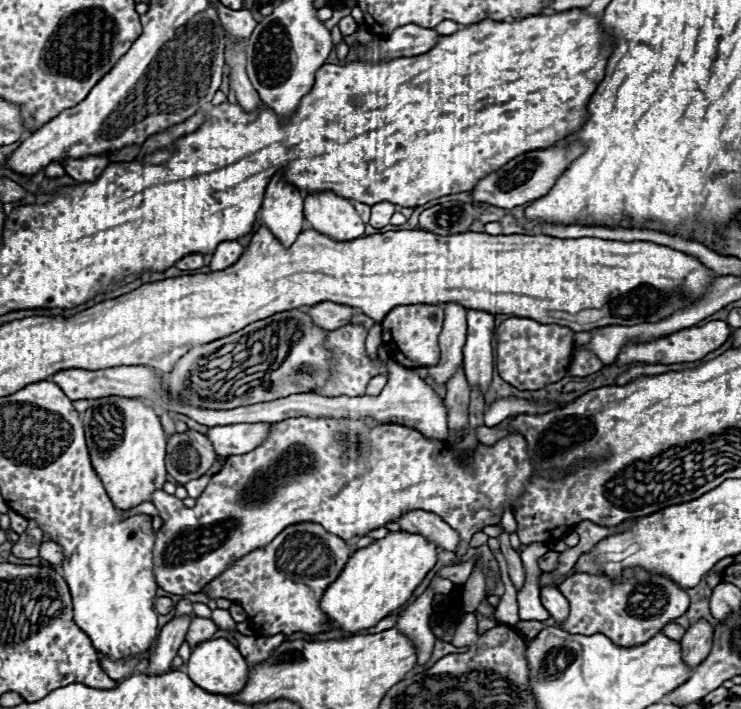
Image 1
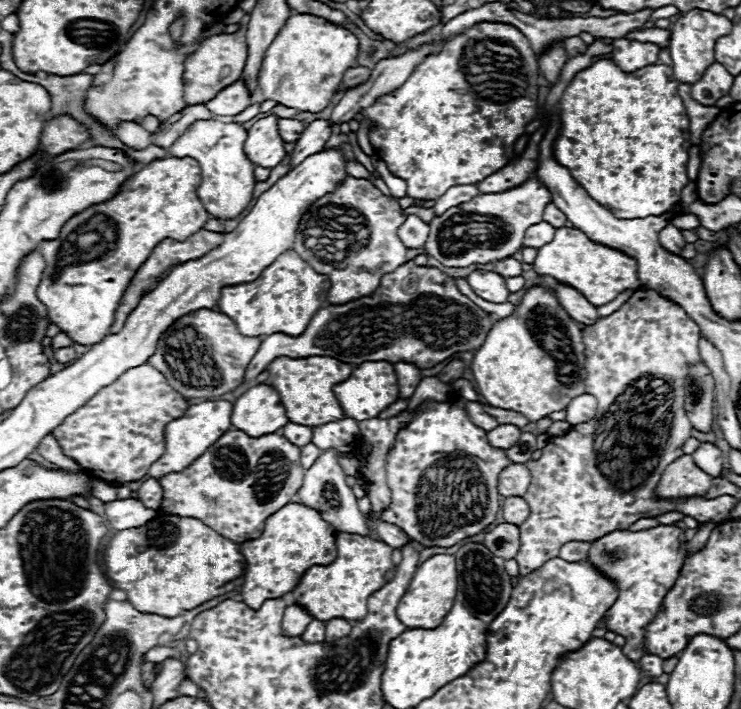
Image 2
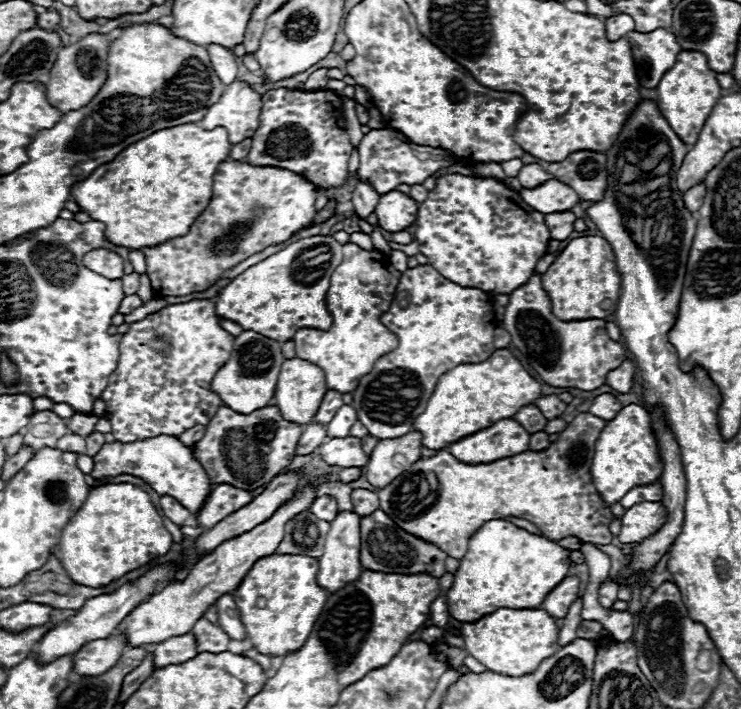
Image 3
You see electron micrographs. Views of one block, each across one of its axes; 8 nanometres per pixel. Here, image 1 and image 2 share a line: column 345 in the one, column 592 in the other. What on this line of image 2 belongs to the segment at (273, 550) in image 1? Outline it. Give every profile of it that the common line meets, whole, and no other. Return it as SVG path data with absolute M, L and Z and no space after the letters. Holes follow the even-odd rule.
M656 526L650 530L630 532L630 530L616 530L610 534L604 534L602 538L594 540L588 550L588 562L594 564L594 568L610 578L618 588L618 598L604 614L604 624L608 630L622 634L626 638L626 644L622 646L622 652L638 662L644 656L644 630L654 620L656 612L660 610L660 604L664 602L664 596L674 586L682 562L686 556L686 538L684 530L670 526Z

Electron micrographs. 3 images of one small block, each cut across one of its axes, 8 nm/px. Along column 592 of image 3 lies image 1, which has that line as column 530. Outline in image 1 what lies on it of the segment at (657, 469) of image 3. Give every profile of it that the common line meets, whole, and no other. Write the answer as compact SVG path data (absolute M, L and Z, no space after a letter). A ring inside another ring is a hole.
M308 416L282 420L280 424L272 424L268 438L258 448L244 456L228 456L222 470L210 478L210 484L196 500L194 508L180 508L180 500L164 490L156 490L152 494L152 504L164 520L164 526L156 534L154 576L158 586L170 594L196 594L208 584L208 580L214 580L224 568L228 568L232 560L238 560L244 552L252 552L252 548L268 546L286 526L316 522L330 534L348 540L394 522L396 516L402 516L412 508L436 512L458 532L460 544L456 560L450 562L450 566L458 566L464 562L468 542L476 532L484 526L498 524L506 506L512 512L518 508L518 500L534 474L546 480L560 480L568 472L568 468L538 472L530 462L528 442L522 434L504 436L492 446L476 444L474 450L456 454L446 442L426 438L422 432L402 424L374 422L374 426L366 426L364 420Z

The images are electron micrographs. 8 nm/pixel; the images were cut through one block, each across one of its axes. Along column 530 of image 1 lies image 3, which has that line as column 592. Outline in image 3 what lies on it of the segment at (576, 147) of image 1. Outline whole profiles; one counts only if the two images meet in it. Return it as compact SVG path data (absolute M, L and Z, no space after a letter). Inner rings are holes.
M574 152L562 162L544 162L546 172L568 184L580 200L598 202L606 190L606 156L602 152Z

